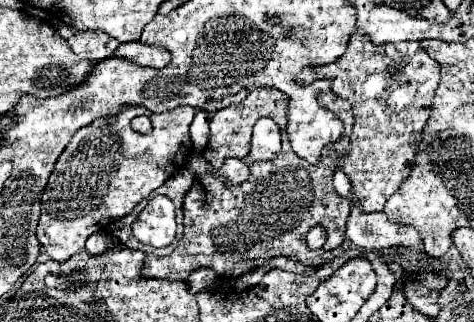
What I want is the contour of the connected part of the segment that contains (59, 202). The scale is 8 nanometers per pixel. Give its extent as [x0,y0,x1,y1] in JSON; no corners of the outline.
[36,107,196,263]

